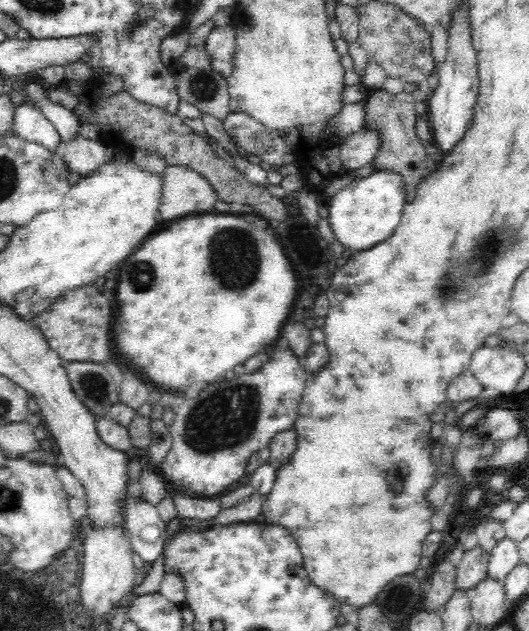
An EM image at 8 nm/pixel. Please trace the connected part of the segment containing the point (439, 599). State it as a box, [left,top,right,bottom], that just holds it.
[423,559,457,613]

